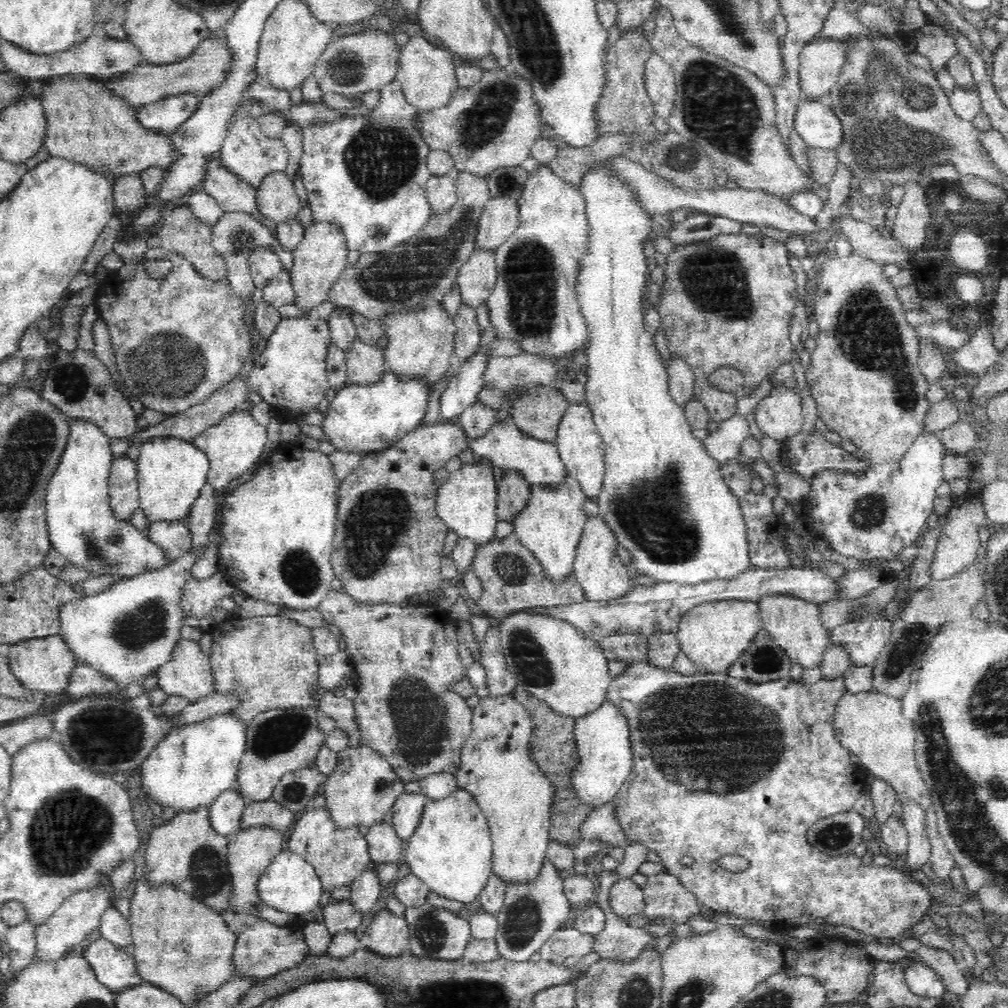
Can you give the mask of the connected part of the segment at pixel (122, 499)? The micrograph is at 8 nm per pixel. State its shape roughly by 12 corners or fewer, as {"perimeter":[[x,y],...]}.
{"perimeter":[[115,459],[108,478],[111,516],[129,522],[139,507],[136,462]]}

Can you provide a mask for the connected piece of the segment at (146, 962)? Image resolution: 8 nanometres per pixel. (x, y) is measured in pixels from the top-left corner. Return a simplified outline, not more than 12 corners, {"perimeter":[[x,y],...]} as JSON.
{"perimeter":[[133,880],[144,983],[190,1004],[236,974],[223,913],[172,881]]}

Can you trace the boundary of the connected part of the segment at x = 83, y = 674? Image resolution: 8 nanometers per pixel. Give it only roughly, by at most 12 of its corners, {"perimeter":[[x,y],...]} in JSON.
{"perimeter":[[77,659],[64,692],[114,692],[117,682]]}

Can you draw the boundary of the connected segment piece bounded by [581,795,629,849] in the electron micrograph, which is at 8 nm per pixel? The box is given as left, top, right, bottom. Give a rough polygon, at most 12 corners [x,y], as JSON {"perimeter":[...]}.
{"perimeter":[[614,795],[598,805],[582,826],[582,838],[625,848],[628,836],[618,819]]}

